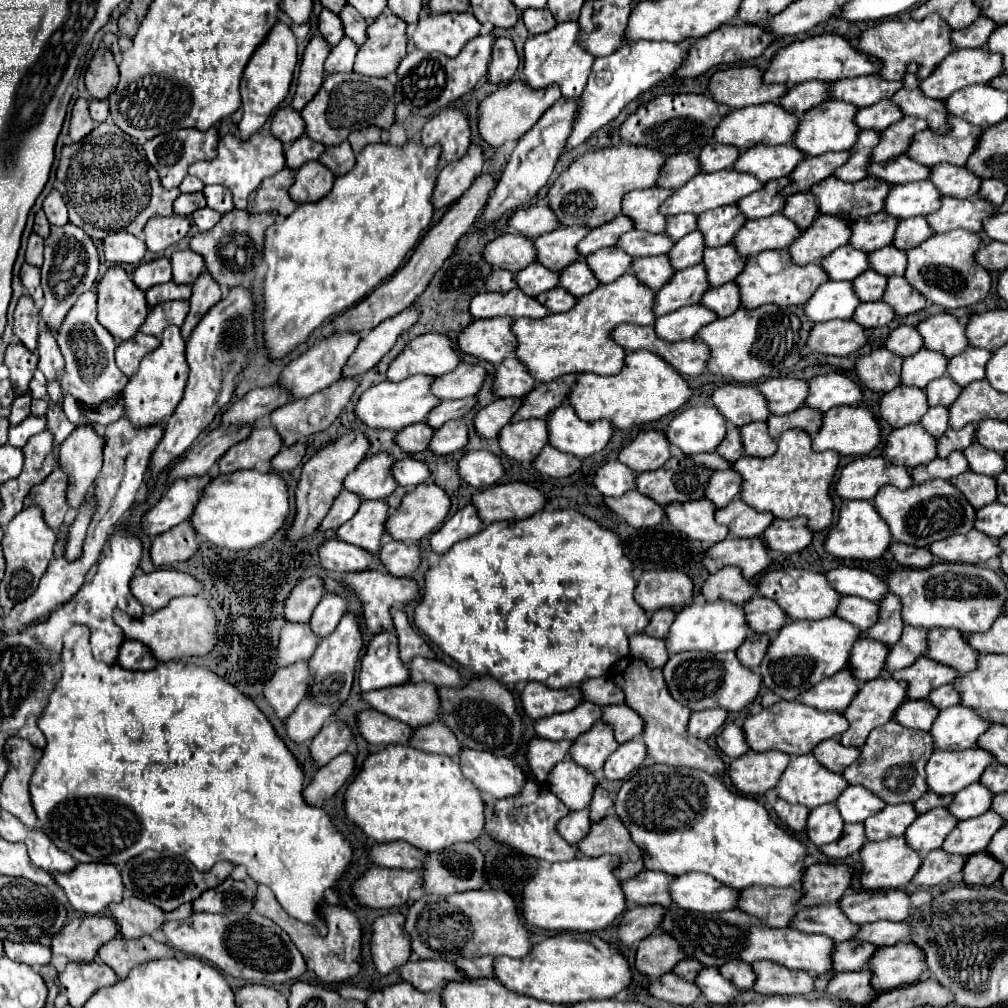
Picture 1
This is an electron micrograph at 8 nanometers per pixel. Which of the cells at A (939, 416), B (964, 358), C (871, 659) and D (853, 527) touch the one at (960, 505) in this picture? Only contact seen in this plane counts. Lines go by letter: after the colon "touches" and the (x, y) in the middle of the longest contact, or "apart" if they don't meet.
A: apart
B: apart
C: apart
D: touches (883, 520)

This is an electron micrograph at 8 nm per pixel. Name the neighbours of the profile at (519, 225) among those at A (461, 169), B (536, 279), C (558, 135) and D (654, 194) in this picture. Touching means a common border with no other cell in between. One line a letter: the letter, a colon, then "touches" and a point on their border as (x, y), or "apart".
A: apart
B: apart
C: touches (520, 206)
D: apart

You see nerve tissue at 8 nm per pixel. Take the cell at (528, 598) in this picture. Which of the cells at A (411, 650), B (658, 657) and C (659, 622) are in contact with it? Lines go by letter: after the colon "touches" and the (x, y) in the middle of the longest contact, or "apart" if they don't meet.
A: touches (421, 634)
B: touches (628, 640)
C: touches (646, 625)

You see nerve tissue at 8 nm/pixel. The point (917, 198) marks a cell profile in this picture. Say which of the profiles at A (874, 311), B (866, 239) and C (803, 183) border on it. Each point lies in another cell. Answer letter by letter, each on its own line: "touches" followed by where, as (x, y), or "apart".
A: apart
B: touches (890, 215)
C: apart

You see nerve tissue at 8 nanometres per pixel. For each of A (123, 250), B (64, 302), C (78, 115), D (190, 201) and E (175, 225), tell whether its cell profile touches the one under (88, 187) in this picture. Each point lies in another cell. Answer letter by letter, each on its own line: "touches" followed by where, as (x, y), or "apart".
A: touches (123, 231)
B: touches (81, 229)
C: touches (83, 136)
D: touches (174, 201)
E: touches (151, 218)

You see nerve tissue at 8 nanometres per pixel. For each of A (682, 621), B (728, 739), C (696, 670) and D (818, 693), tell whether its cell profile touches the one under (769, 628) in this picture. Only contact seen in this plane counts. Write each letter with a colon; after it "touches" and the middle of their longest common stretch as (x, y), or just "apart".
A: touches (745, 618)
B: apart
C: apart
D: apart

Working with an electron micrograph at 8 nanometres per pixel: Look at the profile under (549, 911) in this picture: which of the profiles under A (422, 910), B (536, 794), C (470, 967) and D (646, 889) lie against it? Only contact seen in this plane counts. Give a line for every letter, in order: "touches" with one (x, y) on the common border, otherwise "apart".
A: touches (522, 920)
B: touches (559, 861)
C: apart
D: touches (623, 893)

